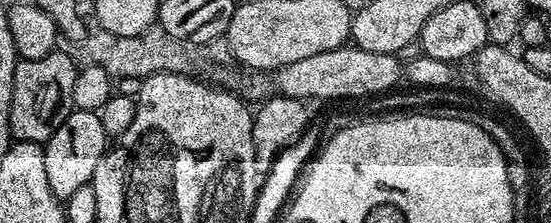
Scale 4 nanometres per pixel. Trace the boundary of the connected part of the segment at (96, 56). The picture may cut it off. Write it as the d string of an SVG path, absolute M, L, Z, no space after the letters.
M160 27L148 29L135 36L111 35L105 29L98 28L79 41L70 41L66 36L58 34L55 48L58 52L67 54L78 68L99 66L107 71L110 77L121 81L125 78L137 78L142 81L159 73L195 75L211 65L228 62L229 59L228 50L222 40L195 44L175 39Z

